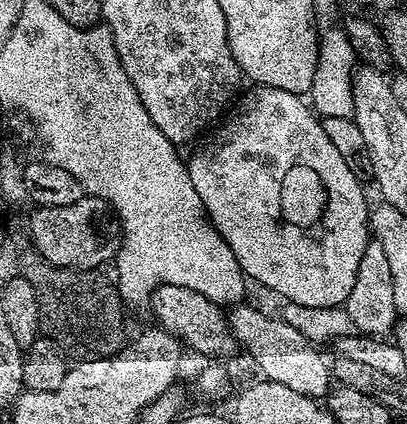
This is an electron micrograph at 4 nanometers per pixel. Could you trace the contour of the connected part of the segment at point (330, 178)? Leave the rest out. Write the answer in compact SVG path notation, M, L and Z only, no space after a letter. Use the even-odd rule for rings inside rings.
M257 84L249 88L229 111L230 119L228 114L211 138L188 158L192 188L196 188L207 218L232 248L247 279L255 278L286 302L308 304L308 308L342 306L356 284L360 256L372 238L368 222L366 226L363 183L348 172L348 164L332 140L324 136L319 115L299 95Z

